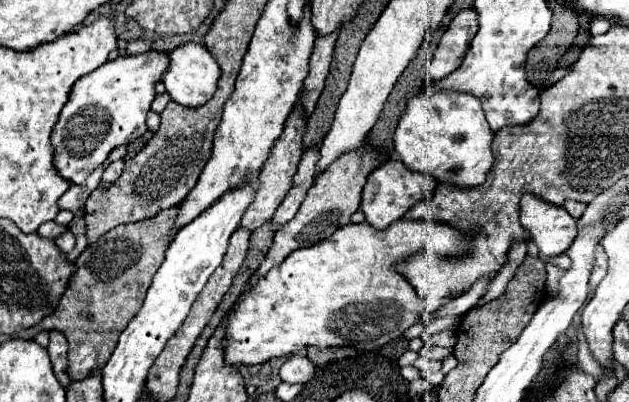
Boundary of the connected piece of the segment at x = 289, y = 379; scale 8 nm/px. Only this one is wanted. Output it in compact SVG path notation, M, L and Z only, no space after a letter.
M294 355L286 359L286 363L280 367L280 379L284 383L302 383L306 385L314 377L314 365L310 363L308 357Z

